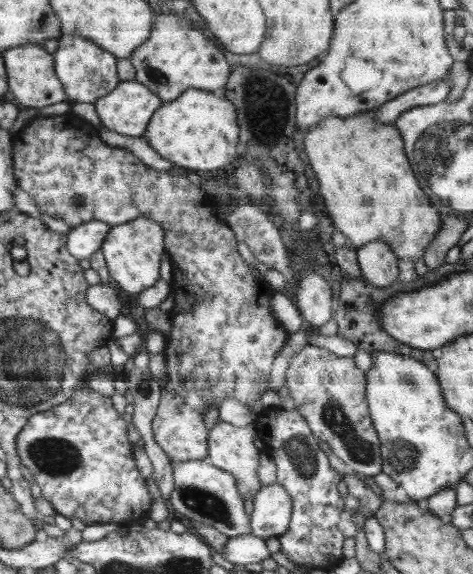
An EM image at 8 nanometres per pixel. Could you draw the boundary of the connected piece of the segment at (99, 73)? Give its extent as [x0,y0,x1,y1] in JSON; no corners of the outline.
[38,34,121,116]

